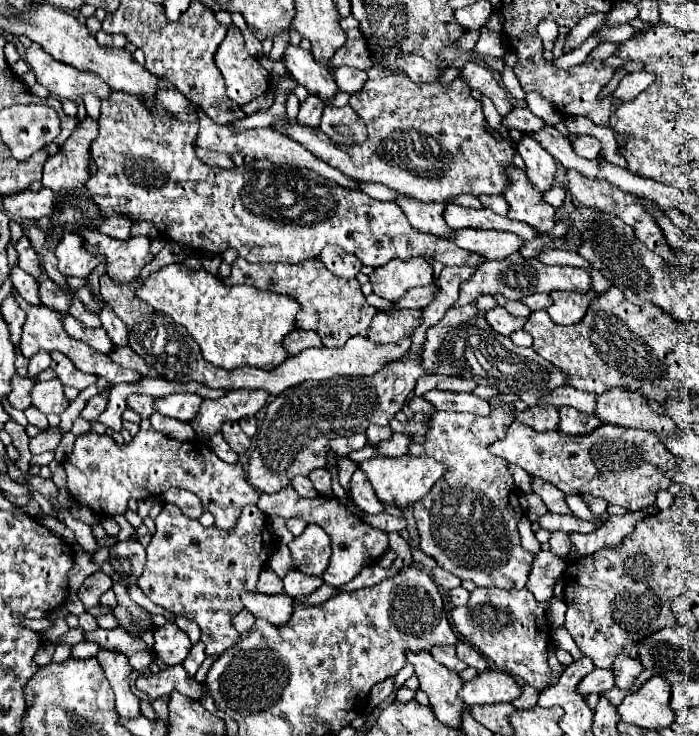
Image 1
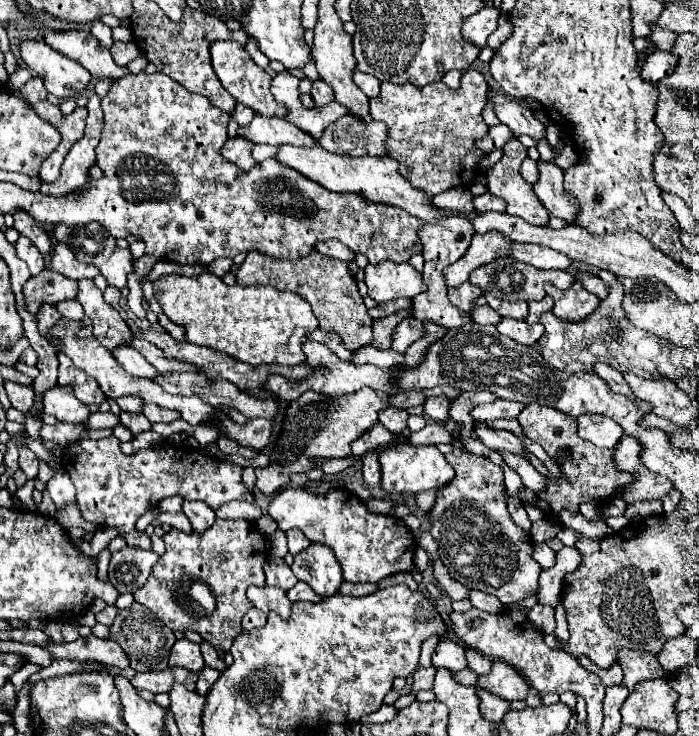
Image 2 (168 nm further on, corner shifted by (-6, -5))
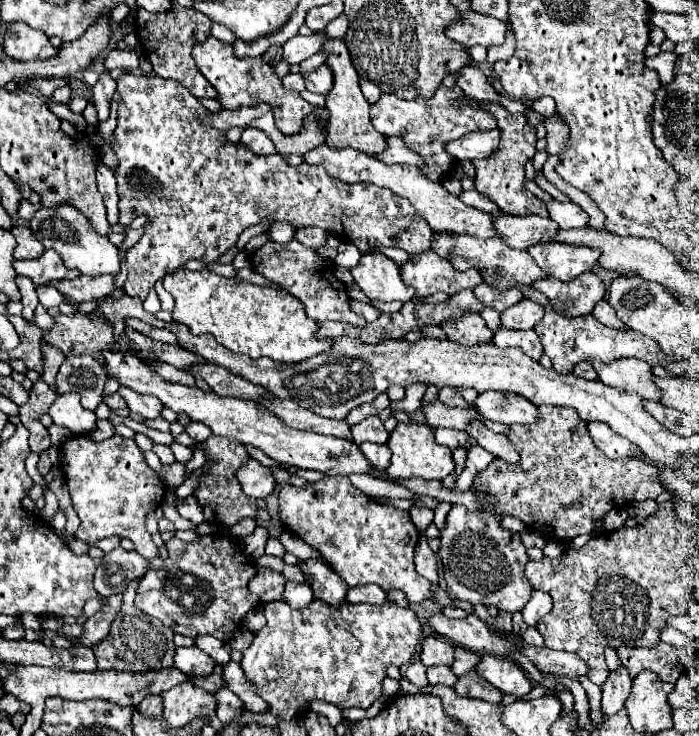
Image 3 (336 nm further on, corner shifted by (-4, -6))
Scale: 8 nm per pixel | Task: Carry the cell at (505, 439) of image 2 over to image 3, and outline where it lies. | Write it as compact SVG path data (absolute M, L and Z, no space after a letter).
M434 402L430 406L424 406L422 408L424 414L426 414L426 422L430 428L454 428L454 430L468 430L468 422L472 422L472 418L476 418L476 422L484 422L482 416L474 410L474 408L468 408L468 410L460 410L460 408L450 408L450 406L444 406L440 402Z

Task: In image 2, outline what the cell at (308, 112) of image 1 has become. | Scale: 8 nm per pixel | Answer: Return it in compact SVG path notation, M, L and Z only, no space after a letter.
M318 79L318 81L312 85L312 91L310 91L310 95L312 95L312 99L314 99L316 107L320 107L320 105L326 105L326 103L334 101L330 85L328 85L326 81L322 81L322 79Z

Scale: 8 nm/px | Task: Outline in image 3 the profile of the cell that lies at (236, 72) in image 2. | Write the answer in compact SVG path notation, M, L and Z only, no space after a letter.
M208 36L206 42L198 42L192 50L192 56L196 60L198 70L218 90L216 100L230 110L236 110L240 106L258 106L258 104L266 102L272 106L274 118L276 118L276 128L282 134L296 134L302 128L304 116L308 116L312 112L322 120L322 124L326 124L326 120L328 120L326 108L314 108L306 100L302 100L298 92L284 90L280 78L274 76L272 66L264 64L260 56L258 58L236 58L232 52L232 46L214 36Z

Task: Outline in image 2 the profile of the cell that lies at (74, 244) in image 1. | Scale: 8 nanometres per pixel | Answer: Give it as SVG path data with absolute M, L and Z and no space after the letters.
M58 243L54 247L54 251L50 253L48 269L56 271L68 279L94 279L98 275L98 269L94 269L94 265L86 265L86 263L76 261L72 249L62 243Z

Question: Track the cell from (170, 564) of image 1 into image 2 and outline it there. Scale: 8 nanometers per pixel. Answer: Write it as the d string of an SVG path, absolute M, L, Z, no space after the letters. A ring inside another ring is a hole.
M216 519L216 523L204 533L190 535L172 529L162 539L166 543L166 553L154 565L146 585L134 593L134 599L156 613L172 631L192 629L216 649L220 647L224 651L230 651L232 641L242 633L240 621L252 607L250 599L246 597L246 589L250 585L264 585L262 565L268 555L266 539L246 519ZM192 581L208 585L208 589L216 597L214 609L204 609L198 603L188 603L188 587L192 585Z

